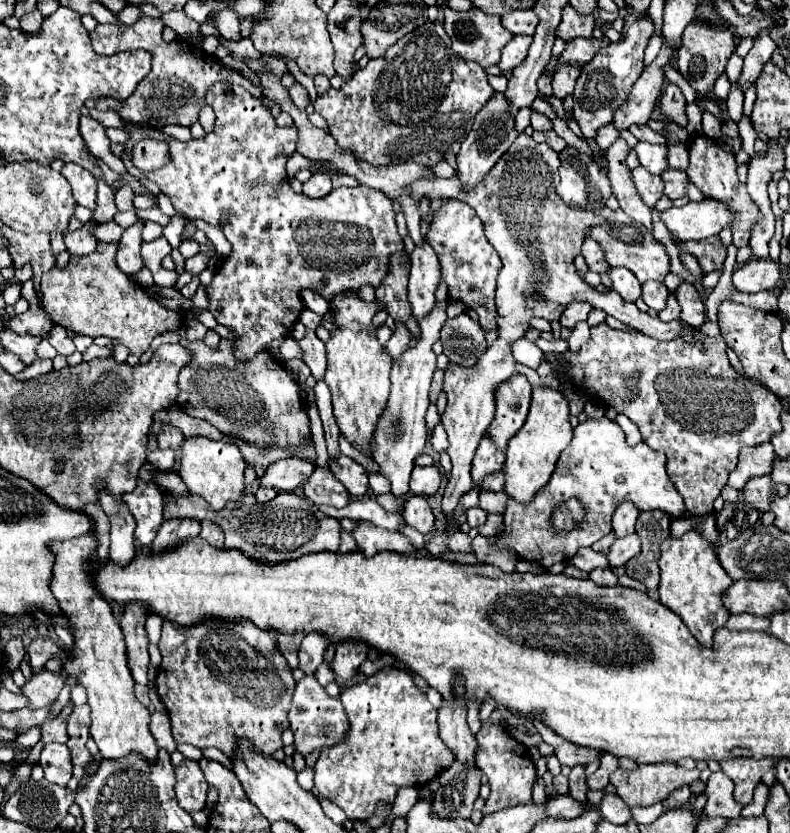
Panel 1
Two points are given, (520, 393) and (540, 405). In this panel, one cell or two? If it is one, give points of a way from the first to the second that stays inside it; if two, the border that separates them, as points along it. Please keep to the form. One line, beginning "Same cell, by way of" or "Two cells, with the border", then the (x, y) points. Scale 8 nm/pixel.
Two cells, with the border (506, 449), (509, 440), (525, 424), (532, 400), (532, 389)

